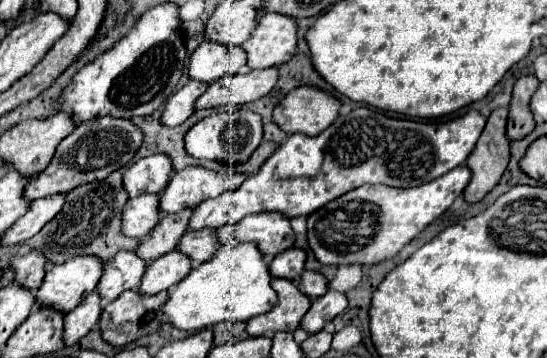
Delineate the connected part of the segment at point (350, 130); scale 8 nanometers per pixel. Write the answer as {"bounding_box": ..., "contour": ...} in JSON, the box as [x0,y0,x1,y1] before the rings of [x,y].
{"bounding_box":[190,106,486,230],"contour":[[[362,106],[352,110],[348,116],[338,116],[324,132],[318,136],[304,136],[304,134],[292,134],[288,142],[284,142],[258,170],[258,174],[250,176],[240,188],[226,192],[218,198],[204,200],[200,206],[194,208],[190,230],[200,228],[222,228],[226,224],[240,222],[244,216],[258,214],[258,212],[282,212],[288,218],[294,216],[308,216],[314,210],[322,208],[330,200],[362,186],[362,184],[386,184],[394,188],[408,188],[408,186],[420,186],[424,182],[430,182],[438,176],[444,176],[452,168],[466,162],[470,152],[474,150],[482,130],[484,130],[486,118],[476,112],[468,110],[466,114],[446,120],[446,122],[420,122],[420,120],[406,120],[406,118],[392,118],[386,116],[380,110]]]}

